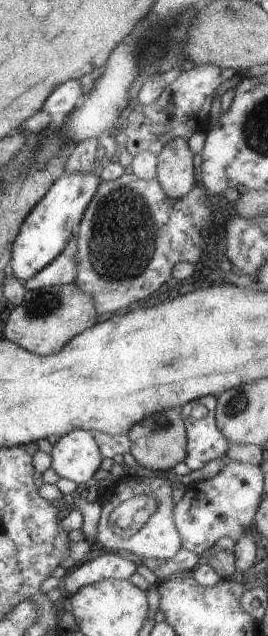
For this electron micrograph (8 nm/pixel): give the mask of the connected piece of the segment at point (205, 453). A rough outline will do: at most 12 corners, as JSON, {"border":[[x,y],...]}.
{"border":[[216,396],[179,407],[190,471],[224,455]]}

